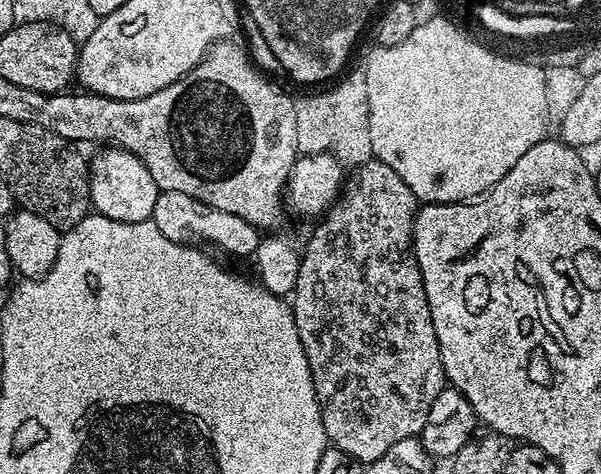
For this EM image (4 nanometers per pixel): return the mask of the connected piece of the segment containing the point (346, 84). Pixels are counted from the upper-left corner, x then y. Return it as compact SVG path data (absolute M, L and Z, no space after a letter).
M357 66L333 88L299 98L296 103L296 140L302 155L330 153L347 168L356 168L372 159L364 67Z

